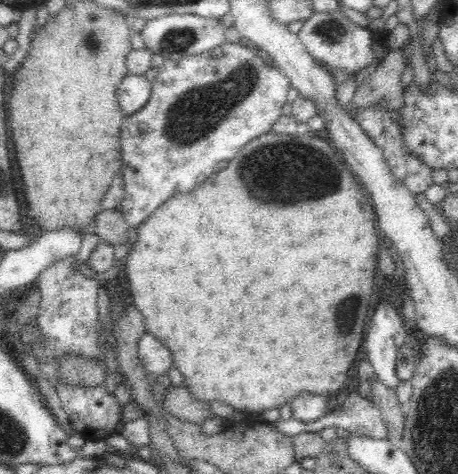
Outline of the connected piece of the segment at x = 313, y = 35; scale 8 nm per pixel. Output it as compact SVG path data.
M340 11L312 13L312 16L304 21L302 28L297 33L310 56L331 68L343 70L346 74L348 72L356 74L370 64L379 63L384 57L385 51L389 51L388 46L382 45L382 39L387 38L388 34L389 32L386 30L381 33L368 31L366 27L350 21Z

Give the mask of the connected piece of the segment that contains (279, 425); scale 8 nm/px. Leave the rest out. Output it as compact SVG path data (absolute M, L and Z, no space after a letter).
M349 392L343 404L327 410L312 422L298 421L293 416L274 422L274 427L279 432L290 437L302 433L318 433L330 426L344 428L351 435L388 440L388 429L382 422L377 406L367 400L359 399L356 392Z

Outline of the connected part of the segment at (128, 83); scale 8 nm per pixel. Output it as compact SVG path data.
M127 74L119 83L117 102L124 116L130 116L142 109L151 95L151 83L143 75Z

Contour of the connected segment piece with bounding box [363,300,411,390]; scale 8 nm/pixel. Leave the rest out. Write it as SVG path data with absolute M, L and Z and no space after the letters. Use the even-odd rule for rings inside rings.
M382 300L374 310L363 347L378 380L392 390L401 382L396 373L397 352L411 339L398 313L388 300Z

